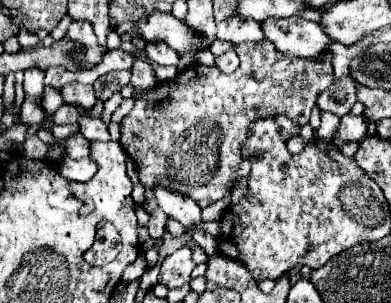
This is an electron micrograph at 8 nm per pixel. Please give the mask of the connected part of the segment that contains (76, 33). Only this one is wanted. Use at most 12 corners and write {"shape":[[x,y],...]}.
{"shape":[[88,21],[40,47],[40,69],[94,69],[104,57]]}

